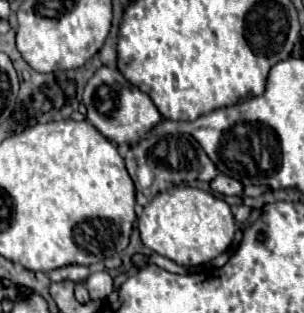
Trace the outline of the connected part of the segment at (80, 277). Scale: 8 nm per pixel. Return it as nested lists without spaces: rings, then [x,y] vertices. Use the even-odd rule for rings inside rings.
[[[65,265],[65,267],[59,267],[49,273],[49,279],[53,283],[67,281],[67,279],[79,283],[79,281],[85,281],[87,277],[89,277],[89,267],[85,267],[85,265]]]

